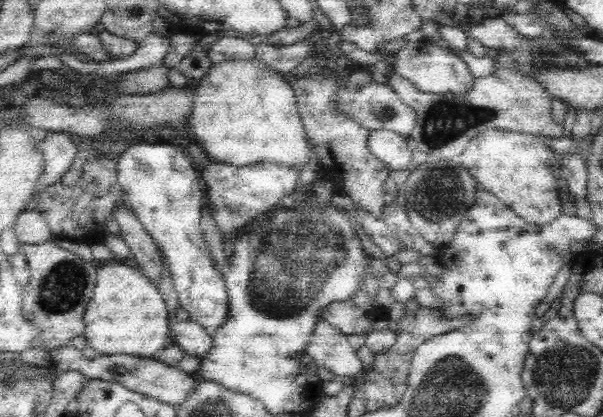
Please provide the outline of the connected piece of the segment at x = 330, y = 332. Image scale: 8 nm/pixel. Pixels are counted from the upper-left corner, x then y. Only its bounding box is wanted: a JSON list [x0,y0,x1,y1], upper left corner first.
[307,318,362,379]

